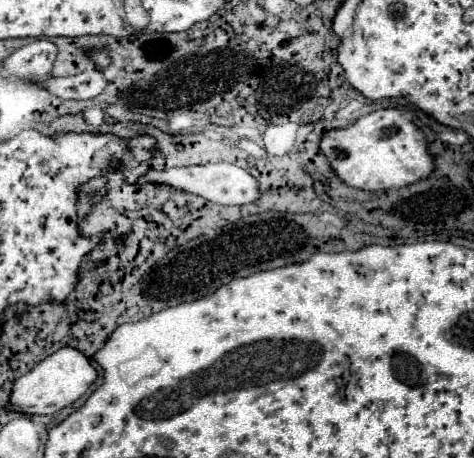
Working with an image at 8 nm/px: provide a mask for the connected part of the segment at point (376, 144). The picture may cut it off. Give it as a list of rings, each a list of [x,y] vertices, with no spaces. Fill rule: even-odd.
[[[380,109],[360,117],[346,129],[326,133],[320,143],[324,155],[328,155],[332,169],[344,183],[364,191],[400,189],[430,177],[436,169],[434,155],[428,149],[426,135],[416,123],[404,119],[398,109]]]

